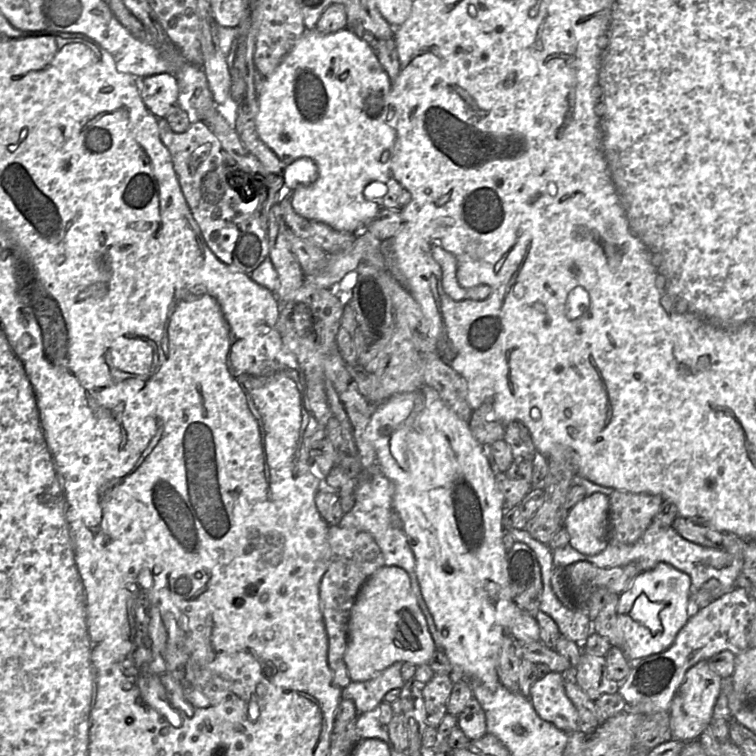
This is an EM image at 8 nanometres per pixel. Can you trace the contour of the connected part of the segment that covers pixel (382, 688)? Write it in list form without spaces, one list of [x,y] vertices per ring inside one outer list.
[[[395,662],[378,676],[363,682],[351,681],[342,689],[342,697],[354,702],[358,714],[377,708],[390,690],[402,689],[405,681],[401,677],[404,662]]]

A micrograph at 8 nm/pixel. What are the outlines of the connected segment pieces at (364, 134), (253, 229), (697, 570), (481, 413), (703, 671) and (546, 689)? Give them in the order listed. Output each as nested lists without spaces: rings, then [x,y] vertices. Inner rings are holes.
[[[344,28],[331,34],[322,34],[315,30],[306,30],[302,38],[287,54],[271,76],[265,79],[262,92],[258,96],[258,113],[256,116],[256,130],[261,141],[268,146],[278,159],[288,166],[302,158],[311,159],[316,165],[316,179],[308,185],[297,186],[290,193],[290,201],[294,211],[300,216],[313,221],[327,224],[338,231],[359,233],[367,227],[378,212],[383,209],[381,203],[383,195],[376,195],[381,187],[372,185],[373,182],[387,183],[391,174],[391,164],[395,152],[396,130],[392,121],[392,91],[391,80],[380,65],[374,49],[365,41],[358,38],[353,32]],[[373,92],[380,92],[384,101],[384,108],[377,116],[370,116],[366,111],[366,100]]]
[[[165,118],[158,119],[158,131],[162,143],[169,150],[180,188],[187,206],[211,252],[218,260],[235,270],[250,274],[269,255],[267,226],[263,225],[260,204],[267,197],[263,177],[257,178],[241,171],[236,162],[222,147],[220,140],[202,120],[192,119],[183,133],[175,133]]]
[[[654,521],[636,542],[632,544],[610,542],[604,550],[595,555],[586,555],[584,560],[601,568],[614,568],[636,563],[641,567],[641,571],[651,570],[659,563],[673,566],[690,577],[690,611],[692,611],[692,615],[736,587],[736,578],[743,568],[742,558],[730,557],[725,555],[722,550],[705,548],[685,539],[672,526],[661,526]],[[710,579],[717,579],[721,583],[722,589],[706,591],[702,586]]]
[[[485,401],[478,409],[472,411],[468,425],[473,437],[482,446],[490,446],[495,441],[504,439],[504,424],[494,418],[490,401]]]
[[[701,660],[692,666],[686,672],[671,702],[669,714],[672,738],[683,742],[697,740],[709,727],[713,709],[721,691],[722,679],[709,667],[707,660]]]
[[[549,672],[531,687],[529,699],[538,716],[567,734],[578,730],[578,712],[564,688],[566,675]]]

